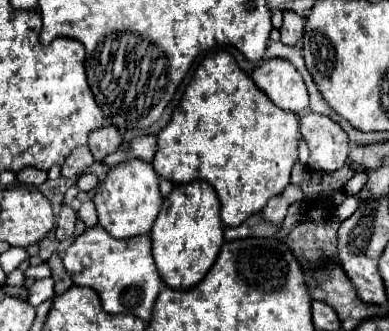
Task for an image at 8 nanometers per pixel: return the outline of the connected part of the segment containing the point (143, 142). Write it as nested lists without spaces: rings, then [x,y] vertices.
[[[153,135],[135,137],[131,143],[123,143],[113,155],[105,157],[101,163],[105,163],[107,167],[115,167],[115,165],[129,161],[129,159],[141,159],[141,161],[151,163],[155,151],[157,151],[157,139]]]

